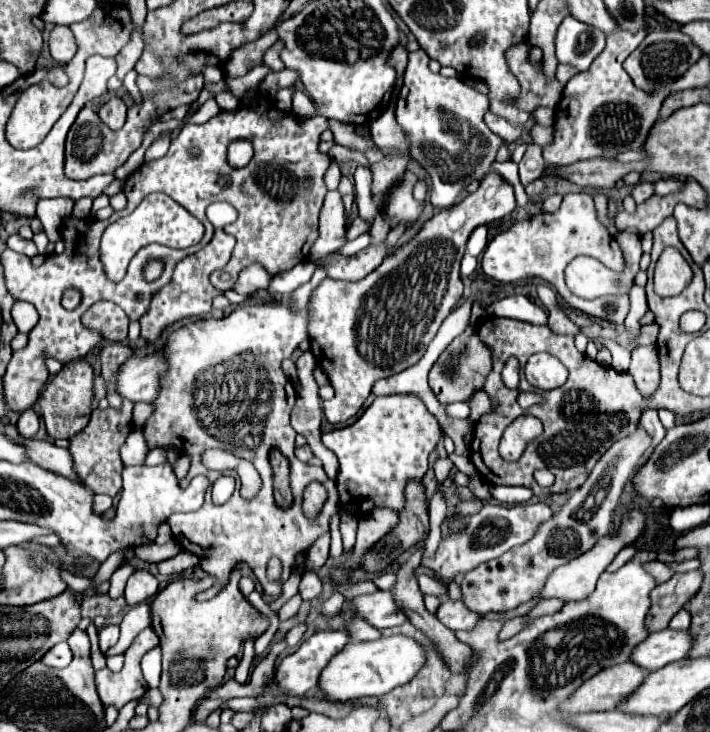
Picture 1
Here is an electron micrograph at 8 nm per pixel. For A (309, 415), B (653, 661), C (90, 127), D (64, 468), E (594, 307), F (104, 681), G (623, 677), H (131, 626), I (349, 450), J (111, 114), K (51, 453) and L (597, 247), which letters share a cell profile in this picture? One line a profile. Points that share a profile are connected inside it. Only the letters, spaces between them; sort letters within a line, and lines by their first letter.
A
B
C
D K
E L
F
G
H
I
J

